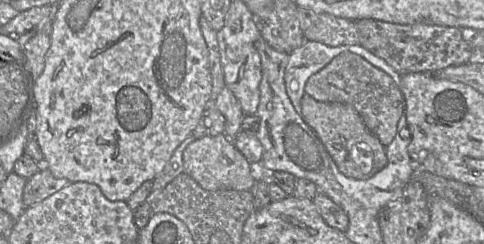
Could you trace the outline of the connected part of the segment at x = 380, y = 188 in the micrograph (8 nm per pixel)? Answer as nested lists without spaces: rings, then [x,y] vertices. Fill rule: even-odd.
[[[399,133],[396,134],[392,142],[385,148],[386,166],[369,179],[356,180],[346,177],[338,170],[331,158],[330,168],[337,182],[350,197],[361,203],[365,208],[379,213],[388,202],[397,199],[402,194],[407,183],[414,178],[414,162],[408,153],[410,141],[411,136],[404,139],[400,137]]]

